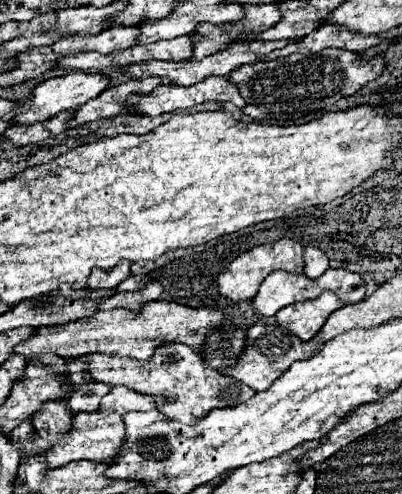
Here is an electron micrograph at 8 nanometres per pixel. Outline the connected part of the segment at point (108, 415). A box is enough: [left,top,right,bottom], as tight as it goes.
[45,386,163,466]

